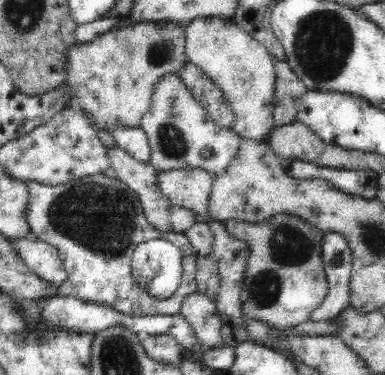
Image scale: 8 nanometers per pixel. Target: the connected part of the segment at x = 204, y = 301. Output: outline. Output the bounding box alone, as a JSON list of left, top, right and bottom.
[180,292,221,348]

